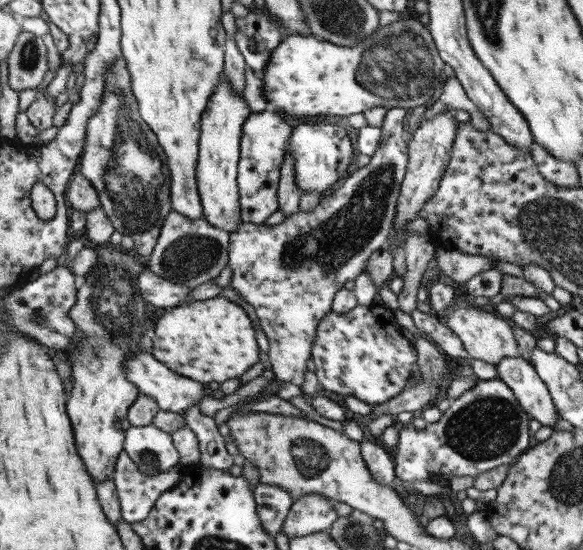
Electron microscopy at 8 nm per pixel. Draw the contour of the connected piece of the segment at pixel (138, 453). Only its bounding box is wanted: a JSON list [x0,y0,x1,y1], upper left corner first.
[124,424,182,479]

